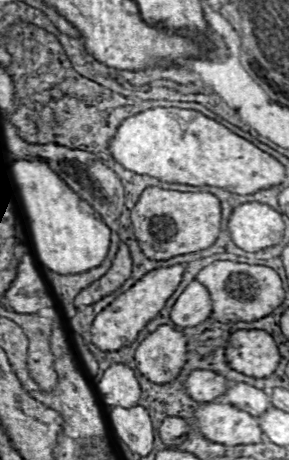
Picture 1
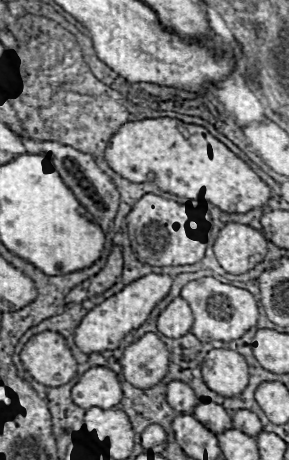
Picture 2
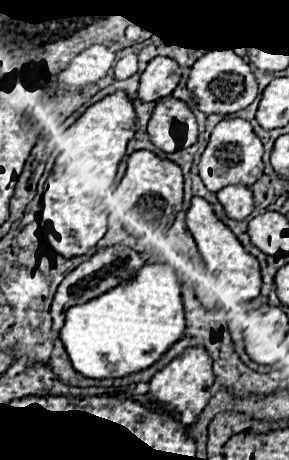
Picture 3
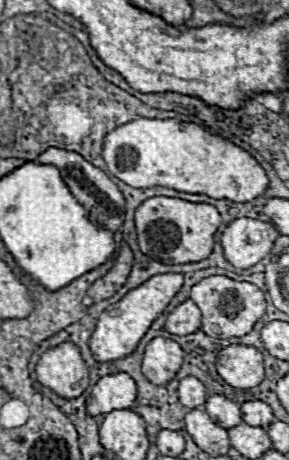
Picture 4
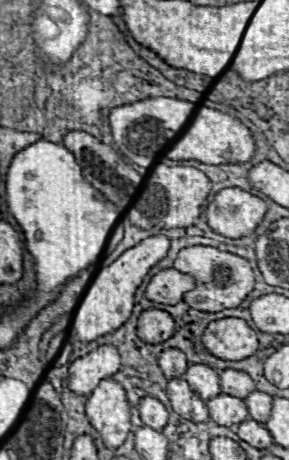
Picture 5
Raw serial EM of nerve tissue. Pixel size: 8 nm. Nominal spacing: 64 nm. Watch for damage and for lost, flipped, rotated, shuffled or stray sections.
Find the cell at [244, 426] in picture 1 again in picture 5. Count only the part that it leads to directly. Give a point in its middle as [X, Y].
[184, 402]

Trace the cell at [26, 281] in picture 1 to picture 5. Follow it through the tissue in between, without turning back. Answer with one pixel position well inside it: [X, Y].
[0, 261]

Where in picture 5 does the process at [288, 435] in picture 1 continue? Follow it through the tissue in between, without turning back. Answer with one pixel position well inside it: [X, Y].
[225, 410]

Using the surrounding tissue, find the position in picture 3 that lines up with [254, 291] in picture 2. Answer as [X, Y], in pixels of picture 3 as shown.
[220, 116]

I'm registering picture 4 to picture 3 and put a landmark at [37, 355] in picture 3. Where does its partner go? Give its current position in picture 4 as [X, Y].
[5, 143]

